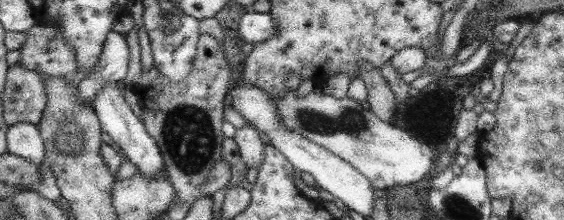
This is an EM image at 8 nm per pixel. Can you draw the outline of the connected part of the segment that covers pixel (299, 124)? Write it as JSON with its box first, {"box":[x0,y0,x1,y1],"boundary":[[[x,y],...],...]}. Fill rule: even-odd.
{"box":[271,90,434,189],"boundary":[[[289,90],[285,95],[271,95],[271,98],[288,129],[299,131],[300,135],[347,160],[352,167],[371,180],[375,189],[416,184],[416,181],[429,177],[430,171],[434,169],[434,155],[426,143],[414,139],[408,131],[402,131],[394,124],[388,125],[372,110],[362,109],[362,105],[356,107],[357,101],[354,99],[336,99],[320,90],[300,98],[293,90]]]}

